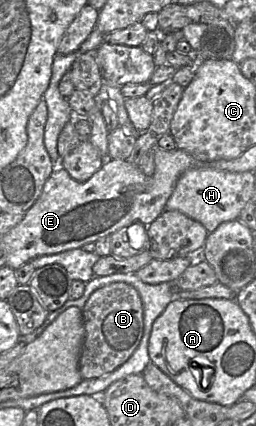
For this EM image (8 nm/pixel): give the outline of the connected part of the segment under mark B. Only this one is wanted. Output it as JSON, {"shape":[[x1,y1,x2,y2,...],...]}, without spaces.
{"shape":[[115,282,94,291,83,307,85,338,79,359,83,379,110,374,138,348,144,332,144,308,138,291,125,282]]}

